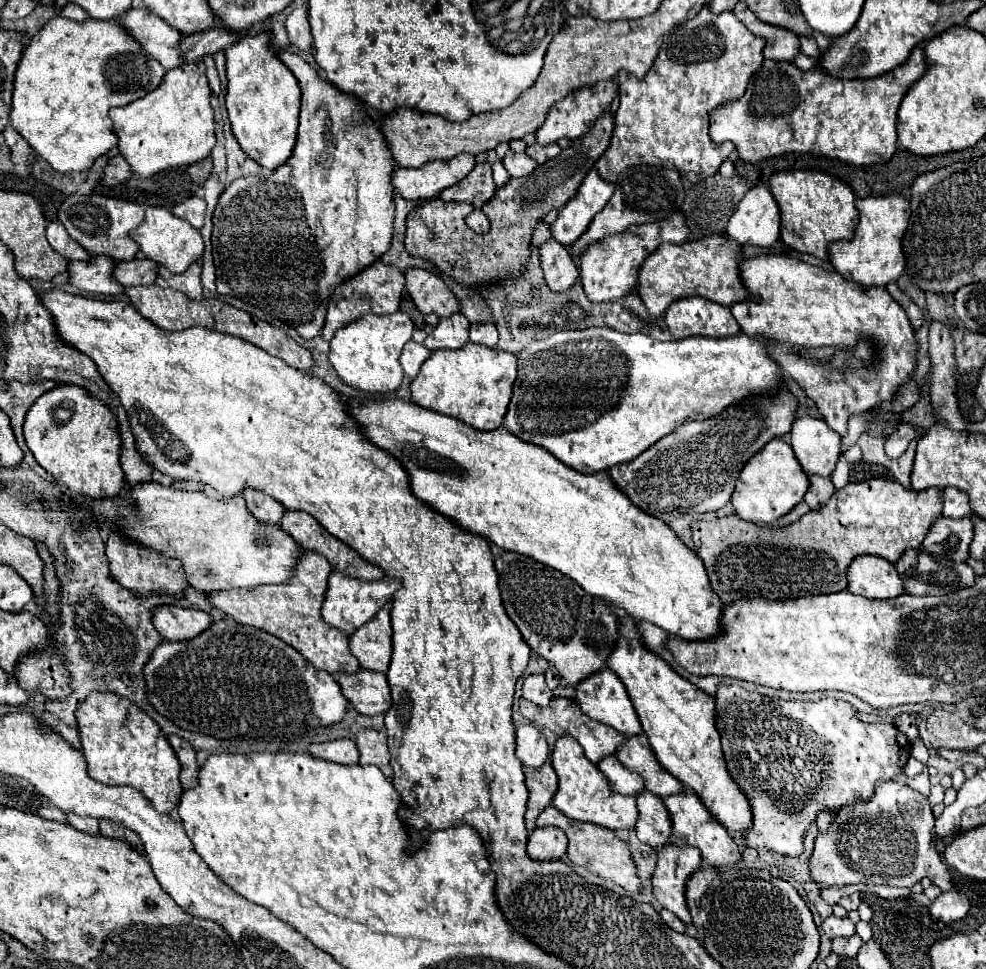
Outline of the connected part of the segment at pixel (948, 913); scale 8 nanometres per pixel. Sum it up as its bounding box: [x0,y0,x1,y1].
[930,889,970,923]

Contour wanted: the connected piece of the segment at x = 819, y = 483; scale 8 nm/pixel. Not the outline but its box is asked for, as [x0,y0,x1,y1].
[804,475,836,509]

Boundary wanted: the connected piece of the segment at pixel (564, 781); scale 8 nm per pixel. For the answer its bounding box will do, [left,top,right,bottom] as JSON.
[552,737,638,831]

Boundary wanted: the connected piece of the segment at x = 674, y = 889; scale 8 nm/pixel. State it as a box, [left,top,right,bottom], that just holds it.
[652,843,702,925]

